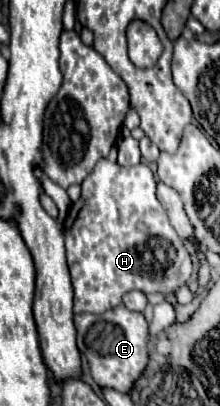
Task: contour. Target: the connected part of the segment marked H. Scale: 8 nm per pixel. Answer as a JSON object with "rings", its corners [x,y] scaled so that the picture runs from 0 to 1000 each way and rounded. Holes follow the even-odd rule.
{"rings":[[[459,389],[386,438],[377,478],[295,542],[295,616],[341,714],[341,773],[468,773],[541,754],[559,724],[595,714],[768,729],[868,685],[868,631],[705,483],[705,453],[668,404],[559,414],[486,389]],[[750,601],[795,616],[777,650],[759,645]]]}

